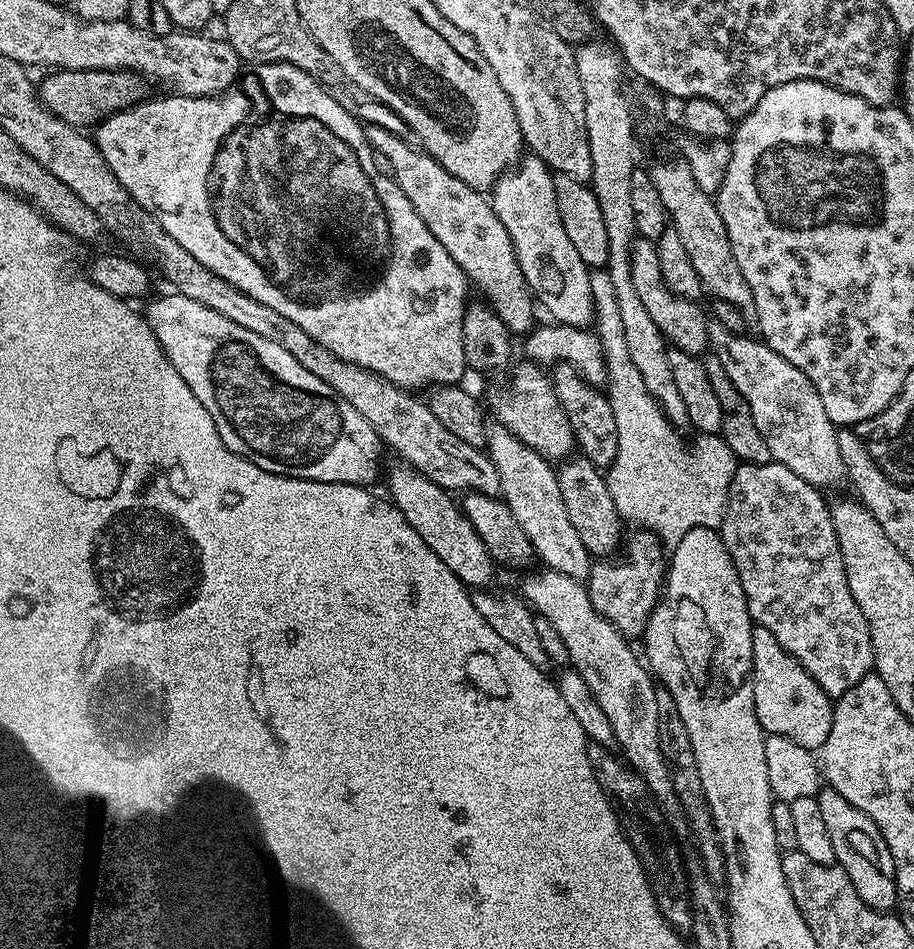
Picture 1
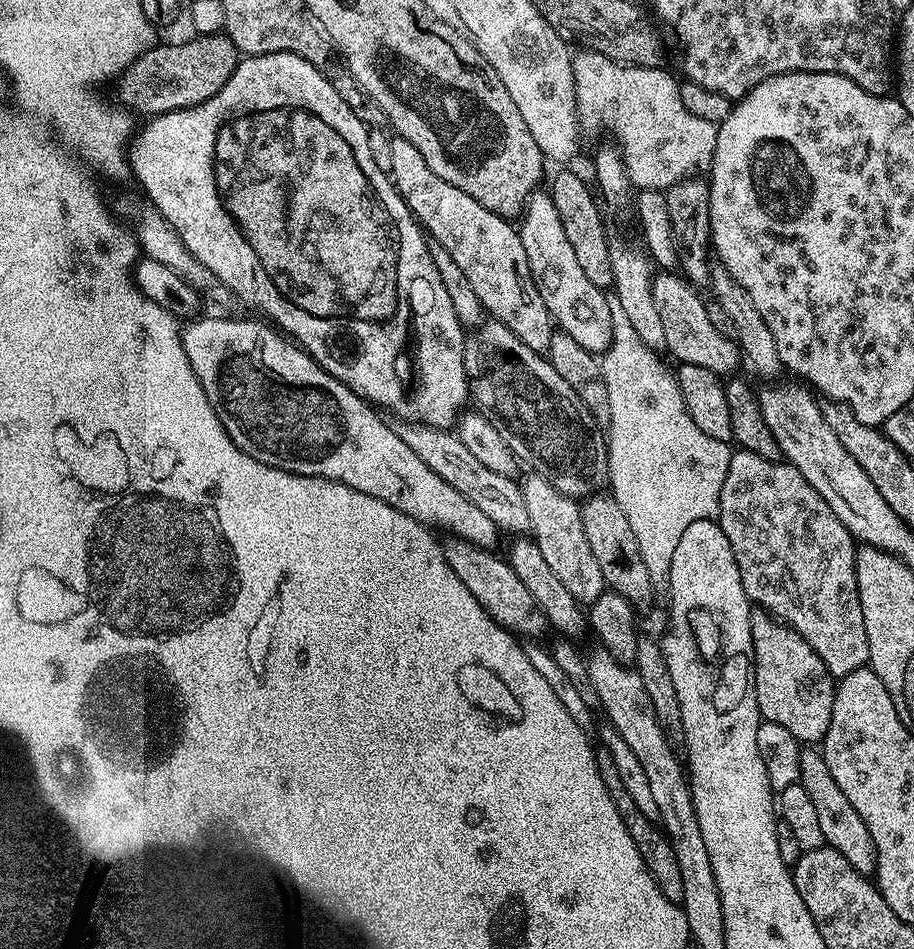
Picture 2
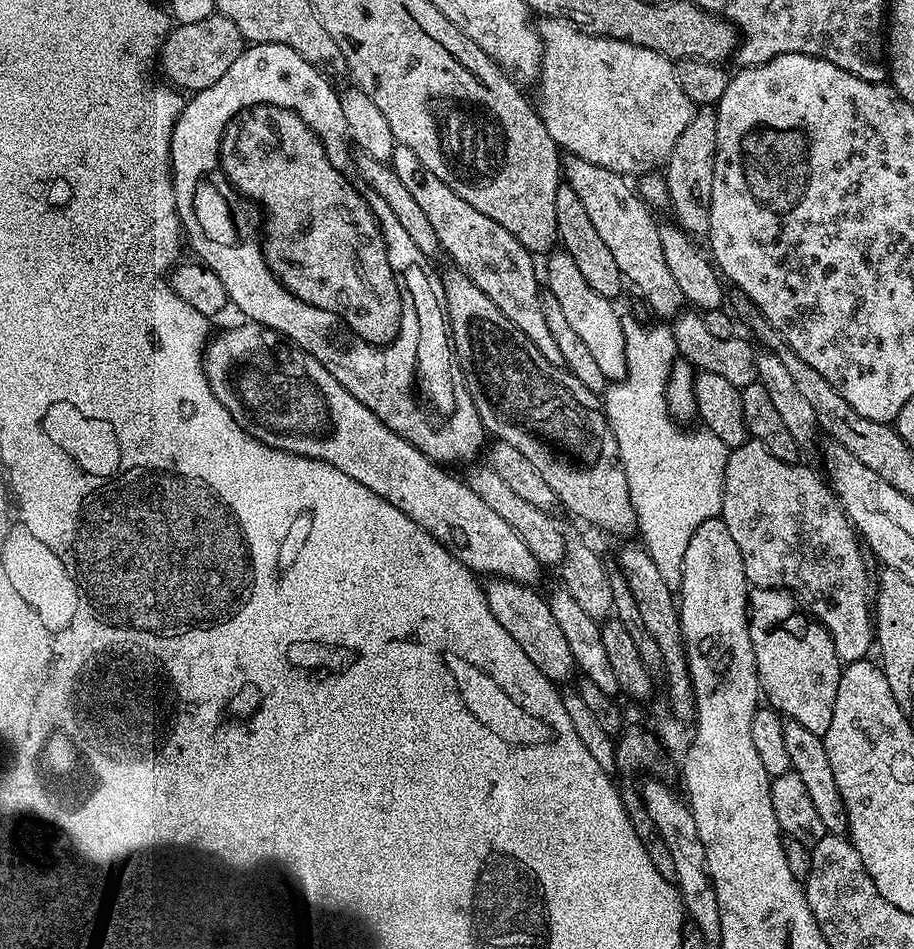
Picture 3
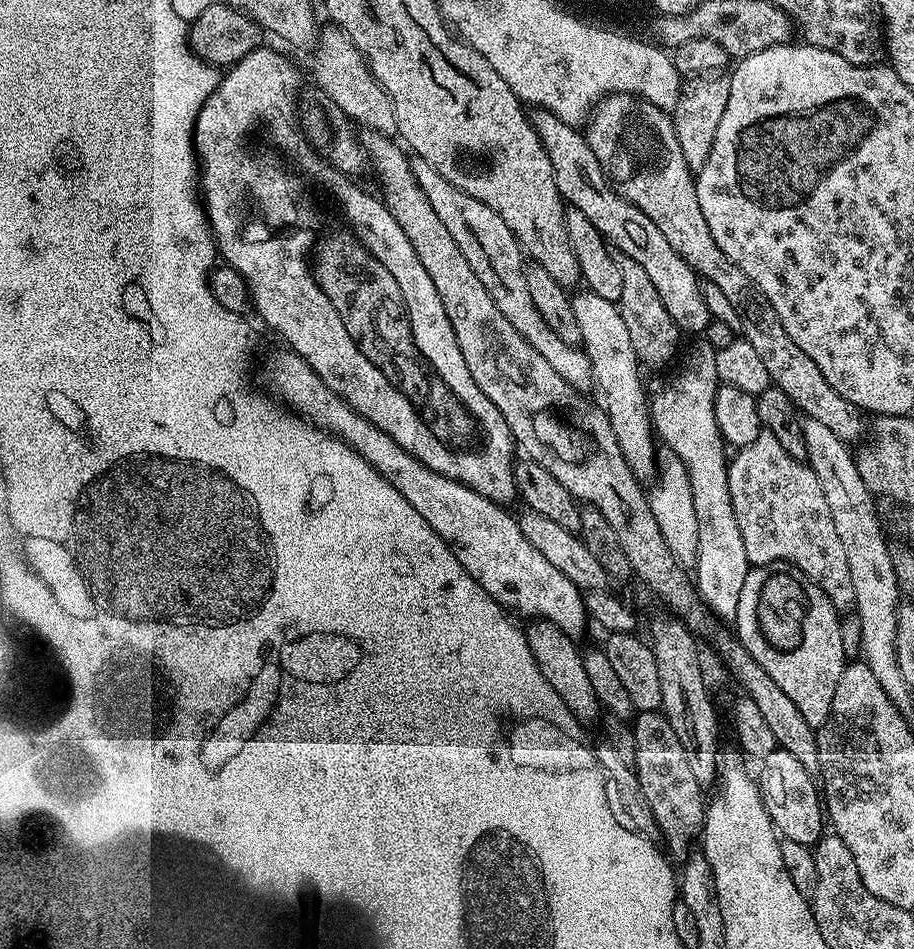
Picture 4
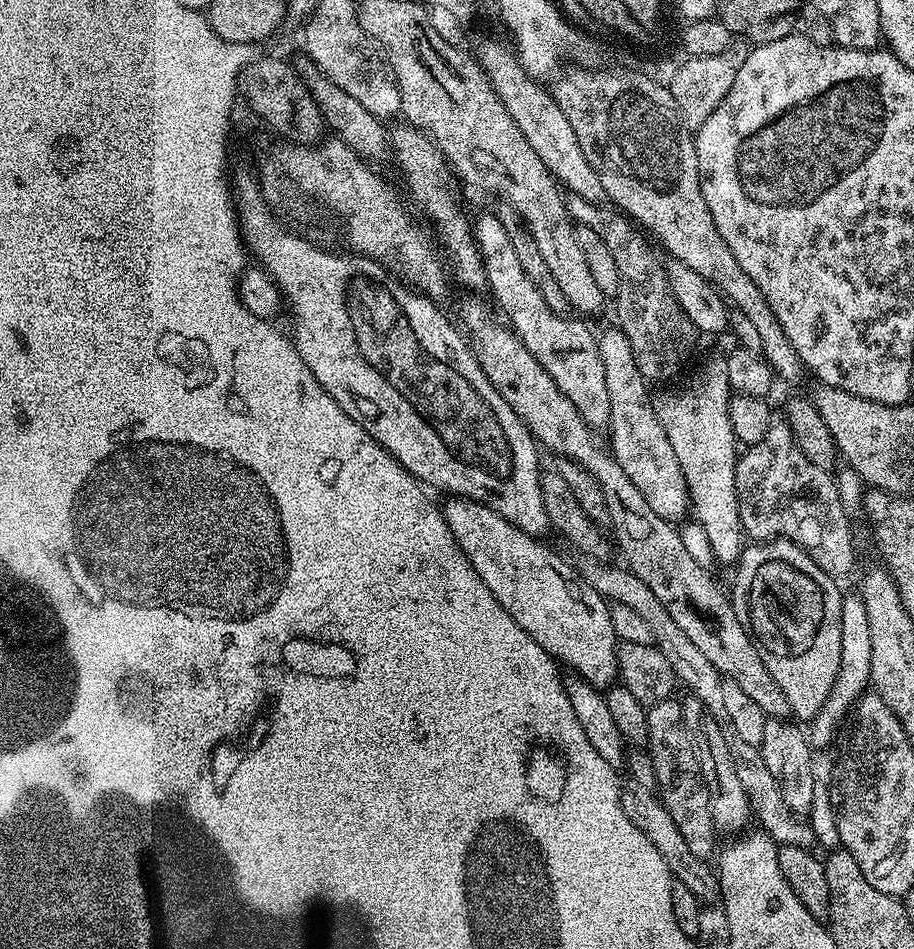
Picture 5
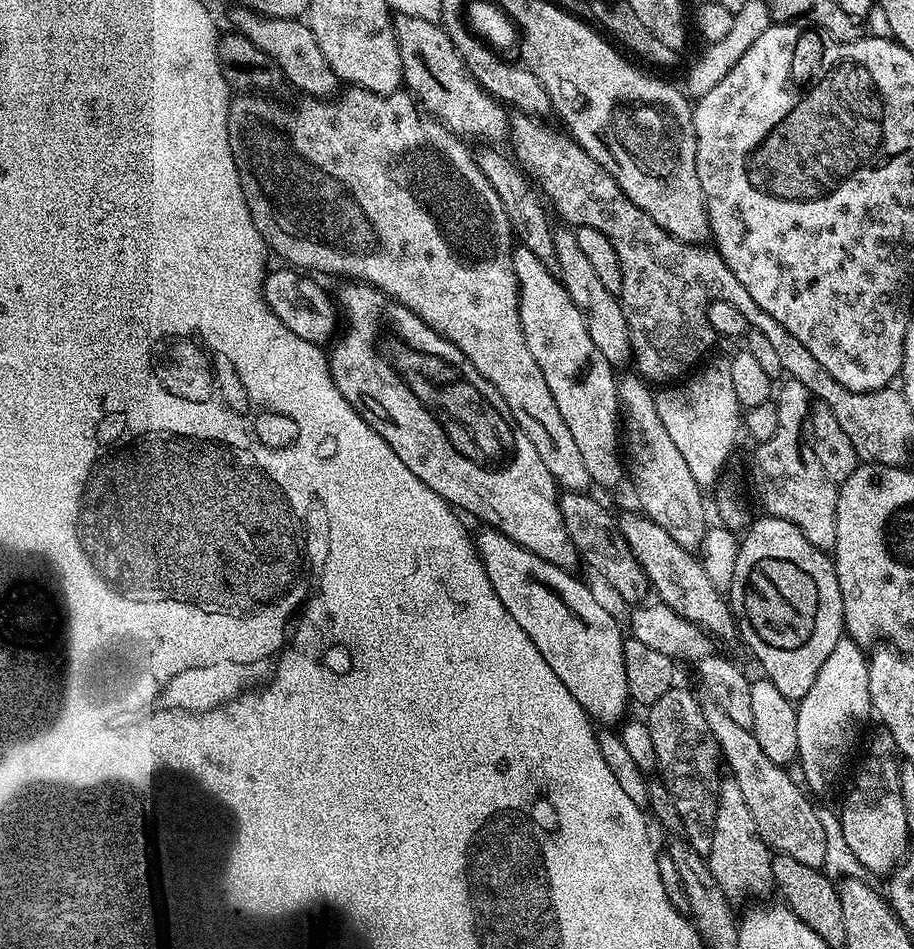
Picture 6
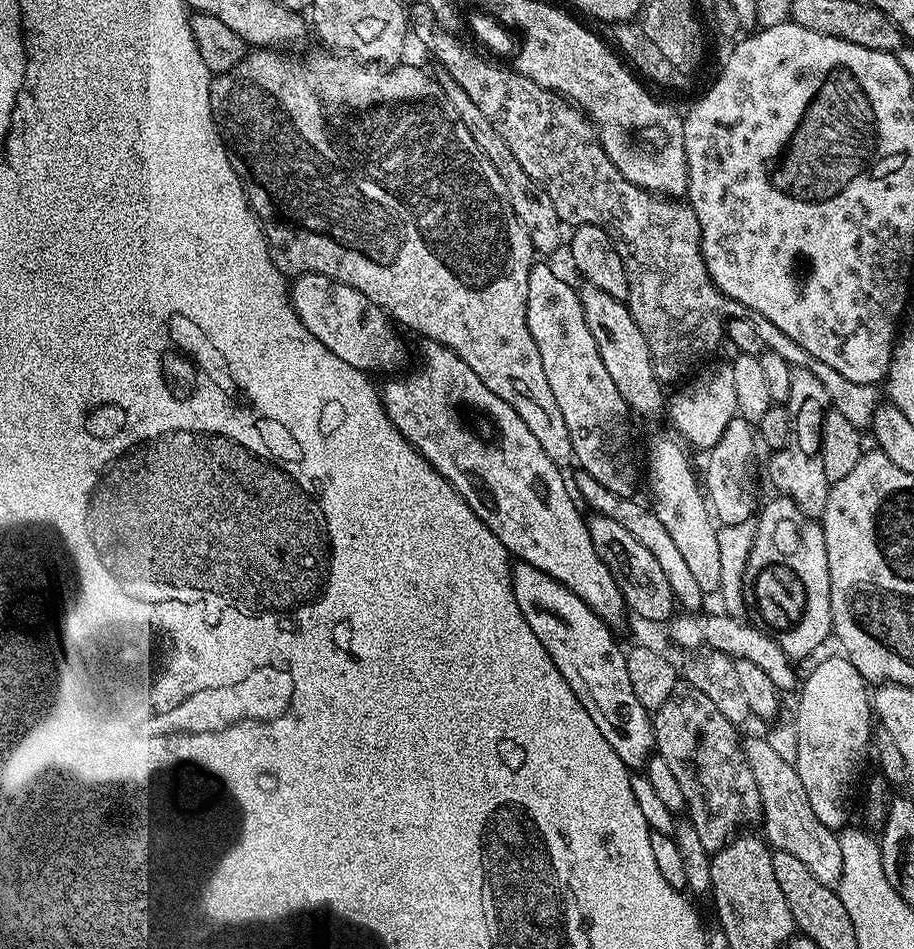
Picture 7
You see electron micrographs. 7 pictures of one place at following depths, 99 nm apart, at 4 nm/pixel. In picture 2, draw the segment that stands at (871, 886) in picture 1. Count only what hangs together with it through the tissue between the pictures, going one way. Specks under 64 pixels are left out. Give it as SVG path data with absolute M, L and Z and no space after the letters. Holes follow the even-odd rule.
M816 750L801 751L798 782L806 790L806 794L810 794L810 802L814 802L825 845L838 850L838 854L842 854L842 858L846 858L846 862L850 862L854 870L858 870L863 876L871 877L876 871L876 847L870 838L870 830L866 822L862 822L858 810L854 810L850 798L842 794L842 786L834 782L834 774L830 774L830 766L826 766L823 754Z

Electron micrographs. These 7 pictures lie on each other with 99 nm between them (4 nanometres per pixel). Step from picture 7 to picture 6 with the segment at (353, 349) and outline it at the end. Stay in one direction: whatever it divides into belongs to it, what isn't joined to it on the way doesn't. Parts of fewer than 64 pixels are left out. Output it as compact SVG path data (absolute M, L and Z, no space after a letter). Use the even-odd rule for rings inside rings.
M280 266L277 272L269 271L265 275L264 301L282 326L294 330L294 334L306 342L324 346L337 335L338 304L333 297L332 300L328 297L327 290L316 280L319 279L291 266Z

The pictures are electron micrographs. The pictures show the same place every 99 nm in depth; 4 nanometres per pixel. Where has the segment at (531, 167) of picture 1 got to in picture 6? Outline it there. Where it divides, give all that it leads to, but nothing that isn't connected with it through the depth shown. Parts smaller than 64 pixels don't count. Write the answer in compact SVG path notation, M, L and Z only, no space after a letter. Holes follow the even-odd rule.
M639 375L619 377L616 392L622 405L622 440L626 445L626 476L632 479L639 511L650 517L678 546L699 549L708 533L710 521L704 513L705 493L694 482L678 446L670 438L662 418L658 418L653 389Z

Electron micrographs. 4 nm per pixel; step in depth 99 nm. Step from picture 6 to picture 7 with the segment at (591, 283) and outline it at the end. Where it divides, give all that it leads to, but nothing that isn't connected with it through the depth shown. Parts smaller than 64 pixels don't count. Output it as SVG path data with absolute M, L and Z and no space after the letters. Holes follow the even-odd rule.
M581 283L578 291L582 314L586 314L586 326L590 326L590 334L594 334L598 354L602 354L602 363L610 373L610 378L614 378L618 394L622 394L635 415L636 412L640 416L663 413L666 408L666 392L660 381L652 375L650 346L646 346L646 338L642 338L642 330L638 330L638 322L634 322L627 303L610 298L606 290L598 290L598 286L593 284Z

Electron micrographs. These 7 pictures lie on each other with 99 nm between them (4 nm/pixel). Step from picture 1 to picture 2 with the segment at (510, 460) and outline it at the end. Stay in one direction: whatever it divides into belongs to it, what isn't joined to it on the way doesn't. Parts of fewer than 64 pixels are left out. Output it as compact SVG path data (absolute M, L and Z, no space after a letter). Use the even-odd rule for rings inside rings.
M529 473L521 481L523 504L526 506L529 531L536 541L545 561L549 563L554 574L565 584L566 590L574 595L582 606L593 604L605 592L607 584L591 553L590 542L582 530L579 503L570 496L562 494L558 489L536 473Z

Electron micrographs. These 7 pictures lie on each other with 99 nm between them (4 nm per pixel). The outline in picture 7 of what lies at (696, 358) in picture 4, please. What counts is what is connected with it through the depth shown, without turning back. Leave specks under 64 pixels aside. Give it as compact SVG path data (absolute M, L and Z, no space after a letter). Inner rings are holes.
M716 362L713 368L707 368L708 367L705 367L703 370L700 370L705 370L705 372L697 371L695 375L683 385L685 388L682 389L681 392L676 392L673 396L671 393L670 399L666 404L666 414L672 418L673 426L676 427L694 447L703 448L703 450L709 450L714 447L715 443L722 437L722 432L726 430L727 423L738 416L736 399L734 398L734 370L732 369L731 363Z

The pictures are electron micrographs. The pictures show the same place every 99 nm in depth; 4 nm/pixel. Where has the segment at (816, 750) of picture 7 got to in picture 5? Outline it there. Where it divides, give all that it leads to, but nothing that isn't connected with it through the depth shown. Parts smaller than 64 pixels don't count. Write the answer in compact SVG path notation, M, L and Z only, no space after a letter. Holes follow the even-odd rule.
M859 591L847 593L842 602L842 650L838 662L838 672L834 684L830 686L830 694L826 702L810 721L810 740L817 749L824 748L832 740L836 727L845 723L855 703L869 687L870 674L870 622L866 622L866 602L862 602Z

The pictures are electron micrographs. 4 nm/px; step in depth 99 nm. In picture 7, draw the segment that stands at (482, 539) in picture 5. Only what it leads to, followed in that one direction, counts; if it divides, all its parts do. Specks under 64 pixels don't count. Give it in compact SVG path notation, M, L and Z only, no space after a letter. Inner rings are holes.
M520 562L512 569L512 589L522 610L522 618L534 630L534 638L546 646L546 654L558 666L558 674L566 678L566 686L574 690L578 702L594 718L594 726L610 742L614 754L630 770L645 767L646 758L653 755L656 739L652 733L652 716L634 698L630 673L626 670L626 652L615 640L613 629L578 594L550 578L542 570Z

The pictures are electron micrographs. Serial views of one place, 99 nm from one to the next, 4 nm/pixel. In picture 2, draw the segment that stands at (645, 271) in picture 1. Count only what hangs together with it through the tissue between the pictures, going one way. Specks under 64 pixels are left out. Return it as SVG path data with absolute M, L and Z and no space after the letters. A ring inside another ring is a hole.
M660 270L652 278L654 307L658 310L662 322L662 338L666 352L680 364L702 366L721 378L733 375L736 367L741 367L742 353L733 337L718 334L706 314L705 297L700 297L695 287L683 275L672 270ZM676 275L676 276L675 276ZM732 372L732 373L731 373Z

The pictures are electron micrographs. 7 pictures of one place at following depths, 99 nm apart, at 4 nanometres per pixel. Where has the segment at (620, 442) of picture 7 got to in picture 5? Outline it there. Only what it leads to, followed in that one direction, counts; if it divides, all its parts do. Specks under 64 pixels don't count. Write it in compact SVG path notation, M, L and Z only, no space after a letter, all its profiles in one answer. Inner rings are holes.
M495 214L480 216L477 220L475 217L474 235L484 263L486 288L492 291L494 304L496 299L495 307L500 307L508 315L507 323L516 337L524 343L526 350L530 350L530 354L534 354L534 358L538 358L546 374L554 378L558 390L566 394L589 428L603 429L610 418L610 397L606 395L606 374L602 371L597 333L592 333L583 324L583 319L555 312L546 306L546 298L538 294L538 286L526 278L526 270L522 270L518 257L514 255L514 245L510 243L506 229L502 227L502 222L498 222Z

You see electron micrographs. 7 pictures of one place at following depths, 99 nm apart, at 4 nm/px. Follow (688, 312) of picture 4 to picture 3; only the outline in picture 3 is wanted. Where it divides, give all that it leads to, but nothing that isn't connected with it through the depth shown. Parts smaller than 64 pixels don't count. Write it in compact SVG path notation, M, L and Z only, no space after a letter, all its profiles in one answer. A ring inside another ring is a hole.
M565 155L562 160L562 180L570 185L574 194L578 194L591 224L597 228L602 242L606 242L610 254L614 254L618 261L618 270L629 285L637 284L644 291L645 302L652 307L654 315L660 316L656 318L679 316L686 301L662 255L658 220L652 217L653 209L640 199L637 189L633 185L631 188L621 173L611 172L602 166L594 166L594 162L569 155Z

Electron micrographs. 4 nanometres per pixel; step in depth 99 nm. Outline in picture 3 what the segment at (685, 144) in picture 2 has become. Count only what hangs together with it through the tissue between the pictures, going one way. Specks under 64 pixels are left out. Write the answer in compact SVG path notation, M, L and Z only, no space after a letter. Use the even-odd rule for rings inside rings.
M553 16L541 19L538 31L544 45L538 111L557 148L611 172L647 174L659 169L694 111L692 100L678 86L673 61L625 40L594 36Z

